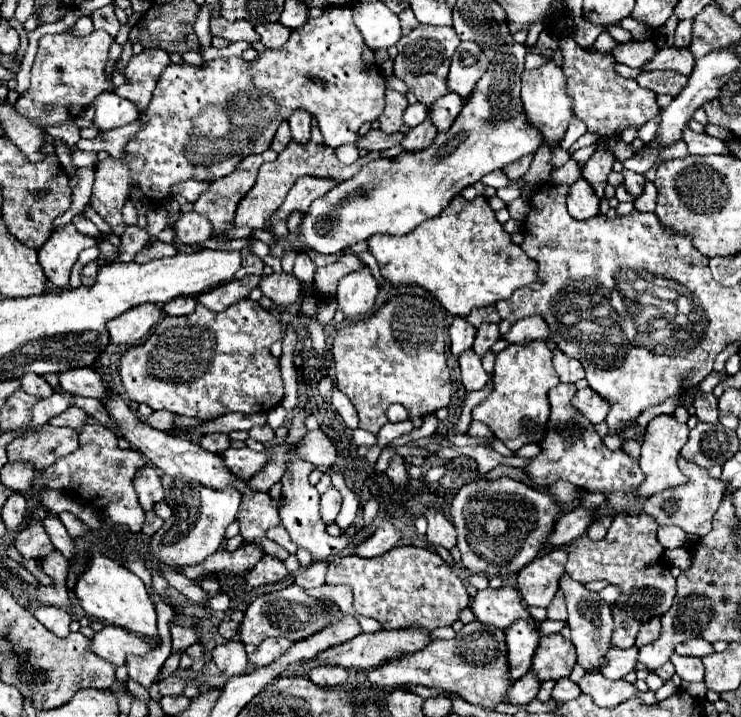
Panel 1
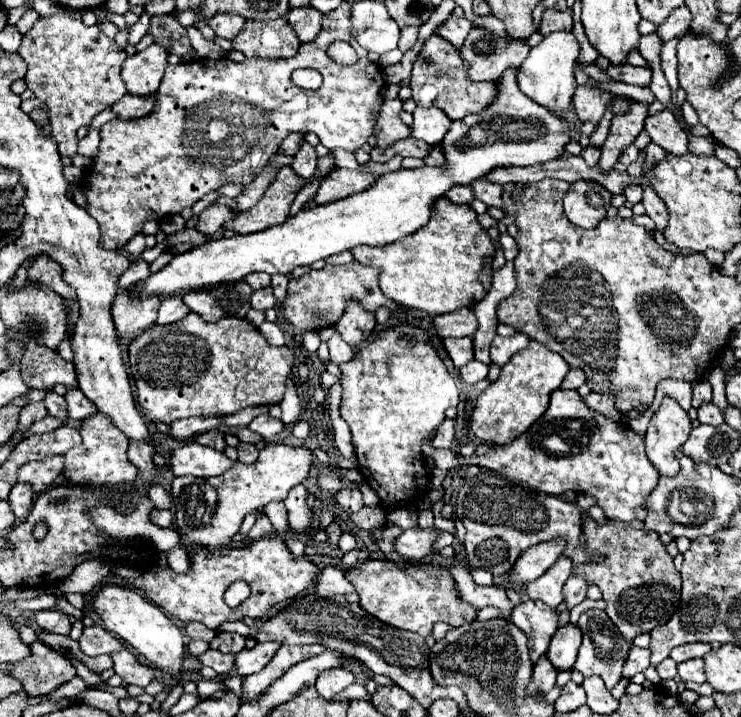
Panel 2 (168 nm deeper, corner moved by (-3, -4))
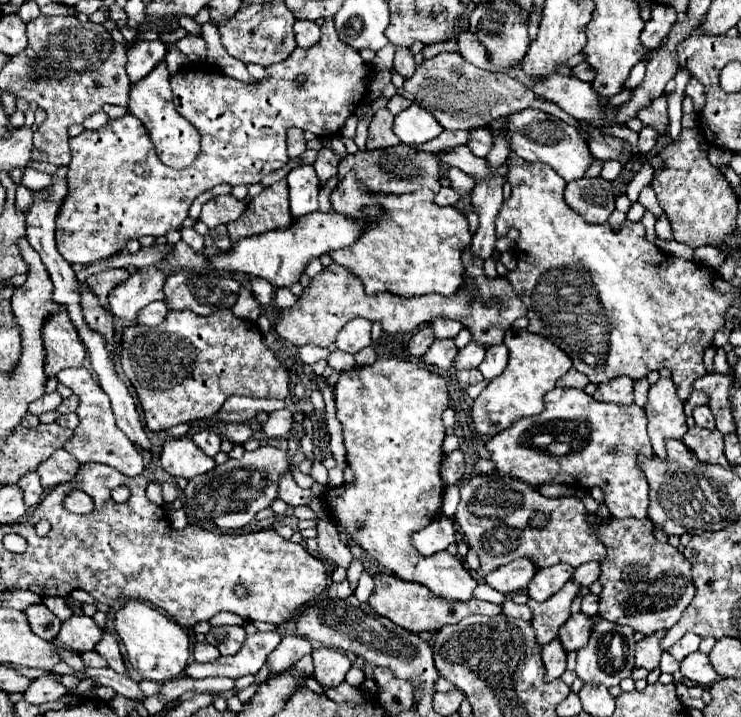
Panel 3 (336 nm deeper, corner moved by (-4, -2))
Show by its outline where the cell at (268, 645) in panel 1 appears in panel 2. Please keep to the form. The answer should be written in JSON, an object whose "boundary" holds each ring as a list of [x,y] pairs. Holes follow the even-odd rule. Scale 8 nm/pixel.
{"boundary":[[[269,642],[269,644],[257,644],[257,646],[251,648],[251,650],[249,650],[249,648],[241,650],[241,652],[235,656],[235,660],[237,660],[235,672],[237,672],[239,676],[249,676],[249,674],[261,672],[261,670],[271,662],[271,658],[273,658],[275,652],[279,650],[279,646],[281,646],[281,644]]]}

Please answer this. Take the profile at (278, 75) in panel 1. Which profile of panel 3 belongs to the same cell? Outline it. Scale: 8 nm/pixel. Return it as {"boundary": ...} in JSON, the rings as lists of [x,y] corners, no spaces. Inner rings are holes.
{"boundary":[[[328,18],[322,24],[322,38],[312,48],[296,48],[290,58],[278,62],[278,66],[268,68],[268,78],[256,84],[242,84],[234,78],[216,72],[196,72],[184,70],[170,78],[176,110],[192,122],[192,126],[202,136],[202,150],[194,164],[186,170],[170,170],[158,160],[150,136],[142,122],[124,114],[122,118],[106,122],[100,130],[82,132],[70,138],[72,160],[68,164],[68,196],[60,206],[56,222],[56,246],[68,264],[92,264],[96,260],[118,254],[126,248],[130,238],[140,238],[152,234],[156,238],[166,236],[170,230],[180,230],[182,222],[188,218],[190,204],[202,192],[218,184],[256,184],[266,174],[282,168],[288,162],[286,152],[286,130],[296,126],[314,132],[318,138],[334,136],[342,130],[346,118],[354,112],[356,100],[368,92],[368,66],[360,58],[358,50],[342,44],[334,30],[334,20]],[[304,74],[306,82],[298,84],[296,76]]]}

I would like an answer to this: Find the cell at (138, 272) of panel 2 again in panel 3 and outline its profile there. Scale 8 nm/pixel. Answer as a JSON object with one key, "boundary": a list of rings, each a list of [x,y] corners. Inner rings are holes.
{"boundary":[[[116,268],[116,270],[106,270],[106,272],[100,272],[100,274],[94,274],[94,276],[88,276],[86,278],[86,286],[92,290],[92,294],[98,298],[98,302],[109,309],[108,292],[112,290],[112,286],[116,286],[120,280],[126,280],[130,274],[122,268]]]}

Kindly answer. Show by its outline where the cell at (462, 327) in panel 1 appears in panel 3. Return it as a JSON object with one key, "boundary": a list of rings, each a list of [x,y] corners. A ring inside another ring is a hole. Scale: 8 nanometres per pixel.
{"boundary":[[[454,340],[450,342],[434,342],[428,352],[422,356],[422,362],[440,370],[450,370],[450,362],[454,360],[454,354],[458,354]]]}

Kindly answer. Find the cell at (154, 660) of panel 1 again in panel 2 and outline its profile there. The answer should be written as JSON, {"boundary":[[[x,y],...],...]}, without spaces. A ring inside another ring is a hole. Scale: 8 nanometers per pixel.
{"boundary":[[[121,650],[121,652],[115,652],[111,654],[113,658],[113,668],[115,672],[123,678],[125,684],[135,684],[135,686],[141,686],[145,688],[153,678],[155,678],[155,668],[151,666],[145,666],[141,664],[135,654],[131,654],[129,650]]]}

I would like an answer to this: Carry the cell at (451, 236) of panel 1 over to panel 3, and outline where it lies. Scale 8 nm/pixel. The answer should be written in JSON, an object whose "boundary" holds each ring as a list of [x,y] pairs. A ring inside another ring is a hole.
{"boundary":[[[350,172],[330,194],[332,212],[352,218],[352,214],[360,214],[364,206],[378,206],[384,216],[374,220],[364,228],[364,232],[358,236],[358,240],[344,248],[328,252],[328,256],[338,262],[342,268],[346,268],[350,274],[358,276],[362,280],[366,294],[378,294],[378,292],[392,292],[392,294],[404,294],[404,296],[422,296],[422,294],[442,294],[450,296],[458,286],[462,286],[462,260],[460,254],[464,248],[470,246],[470,230],[468,220],[464,214],[460,214],[456,208],[440,208],[434,202],[434,194],[430,190],[416,190],[412,194],[376,194],[370,192],[362,182],[356,180],[356,174]]]}

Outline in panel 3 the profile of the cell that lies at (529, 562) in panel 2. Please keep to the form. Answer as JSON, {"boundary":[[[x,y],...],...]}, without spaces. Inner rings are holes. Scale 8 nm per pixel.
{"boundary":[[[518,560],[514,564],[506,564],[506,566],[500,566],[496,570],[492,570],[490,574],[484,576],[484,582],[502,592],[502,594],[516,594],[516,592],[522,592],[526,590],[528,582],[532,580],[534,576],[534,564],[530,560]]]}

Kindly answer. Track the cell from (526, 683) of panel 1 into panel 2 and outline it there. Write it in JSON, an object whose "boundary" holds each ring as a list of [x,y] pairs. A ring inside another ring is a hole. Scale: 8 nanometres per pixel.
{"boundary":[[[541,656],[541,660],[533,666],[533,676],[527,686],[527,696],[545,694],[547,690],[551,690],[555,686],[555,676],[557,670],[553,668],[553,664],[545,656]]]}

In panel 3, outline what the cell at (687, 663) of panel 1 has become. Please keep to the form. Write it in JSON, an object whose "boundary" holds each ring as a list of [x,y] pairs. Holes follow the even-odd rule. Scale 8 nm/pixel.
{"boundary":[[[694,652],[686,660],[682,660],[680,672],[686,680],[690,680],[694,684],[700,684],[700,686],[710,686],[718,680],[718,674],[712,668],[708,656],[702,654],[702,652]]]}

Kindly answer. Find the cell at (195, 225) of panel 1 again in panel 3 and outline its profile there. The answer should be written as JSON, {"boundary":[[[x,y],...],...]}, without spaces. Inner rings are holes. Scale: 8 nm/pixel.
{"boundary":[[[216,196],[204,204],[200,220],[208,228],[216,228],[218,224],[228,224],[238,220],[240,214],[246,210],[246,206],[248,206],[246,200],[238,200],[234,196]]]}

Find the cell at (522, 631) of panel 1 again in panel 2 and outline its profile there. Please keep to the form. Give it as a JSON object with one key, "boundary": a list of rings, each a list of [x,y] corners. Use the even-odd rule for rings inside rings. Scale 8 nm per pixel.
{"boundary":[[[521,602],[511,616],[511,622],[521,628],[527,638],[529,638],[529,654],[531,654],[531,662],[535,664],[549,648],[549,642],[555,634],[555,630],[559,628],[557,624],[559,616],[553,608],[545,606],[543,602]]]}

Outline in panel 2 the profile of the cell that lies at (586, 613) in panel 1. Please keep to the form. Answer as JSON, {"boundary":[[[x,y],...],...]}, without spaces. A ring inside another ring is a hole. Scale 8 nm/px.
{"boundary":[[[587,610],[581,614],[577,626],[583,632],[583,644],[579,648],[579,656],[575,662],[575,670],[579,670],[583,676],[601,676],[605,686],[611,690],[619,678],[621,678],[621,666],[625,662],[629,644],[621,638],[615,624],[609,620],[609,616],[601,610]]]}

